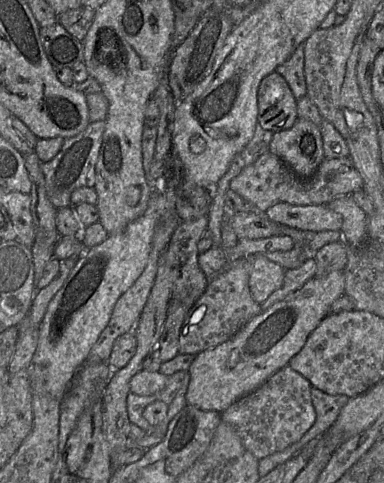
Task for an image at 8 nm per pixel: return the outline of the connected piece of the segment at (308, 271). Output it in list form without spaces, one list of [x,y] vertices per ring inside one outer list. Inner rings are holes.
[[[314,257],[306,258],[298,268],[285,270],[281,286],[265,302],[260,304],[262,311],[267,310],[273,304],[282,301],[289,294],[300,289],[307,281],[314,278],[315,274],[316,262]]]

